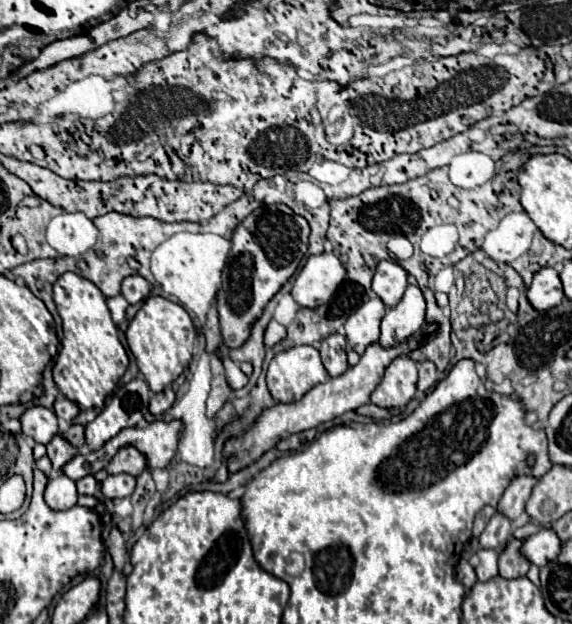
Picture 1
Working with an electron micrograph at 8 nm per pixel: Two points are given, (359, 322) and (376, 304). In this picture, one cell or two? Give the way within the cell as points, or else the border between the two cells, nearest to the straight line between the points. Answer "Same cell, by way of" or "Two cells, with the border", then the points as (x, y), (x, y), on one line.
Same cell, by way of (365, 325)

